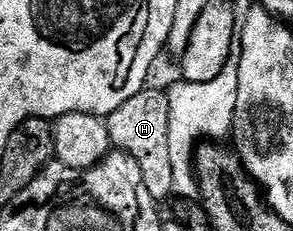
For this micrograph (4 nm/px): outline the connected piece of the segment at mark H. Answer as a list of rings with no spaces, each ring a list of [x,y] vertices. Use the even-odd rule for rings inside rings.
[[[144,87],[129,99],[129,103],[121,103],[121,107],[106,118],[105,124],[112,146],[137,159],[137,167],[141,167],[141,179],[145,179],[149,195],[153,195],[156,203],[163,203],[174,191],[173,164],[169,153],[170,99],[163,89],[151,88]]]

